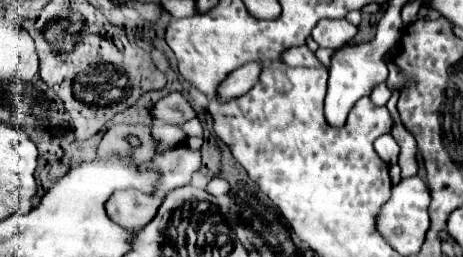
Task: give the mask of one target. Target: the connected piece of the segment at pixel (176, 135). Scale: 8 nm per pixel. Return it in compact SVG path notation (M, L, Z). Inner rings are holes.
M152 125L152 139L156 143L156 153L164 153L184 141L184 131L176 125Z

